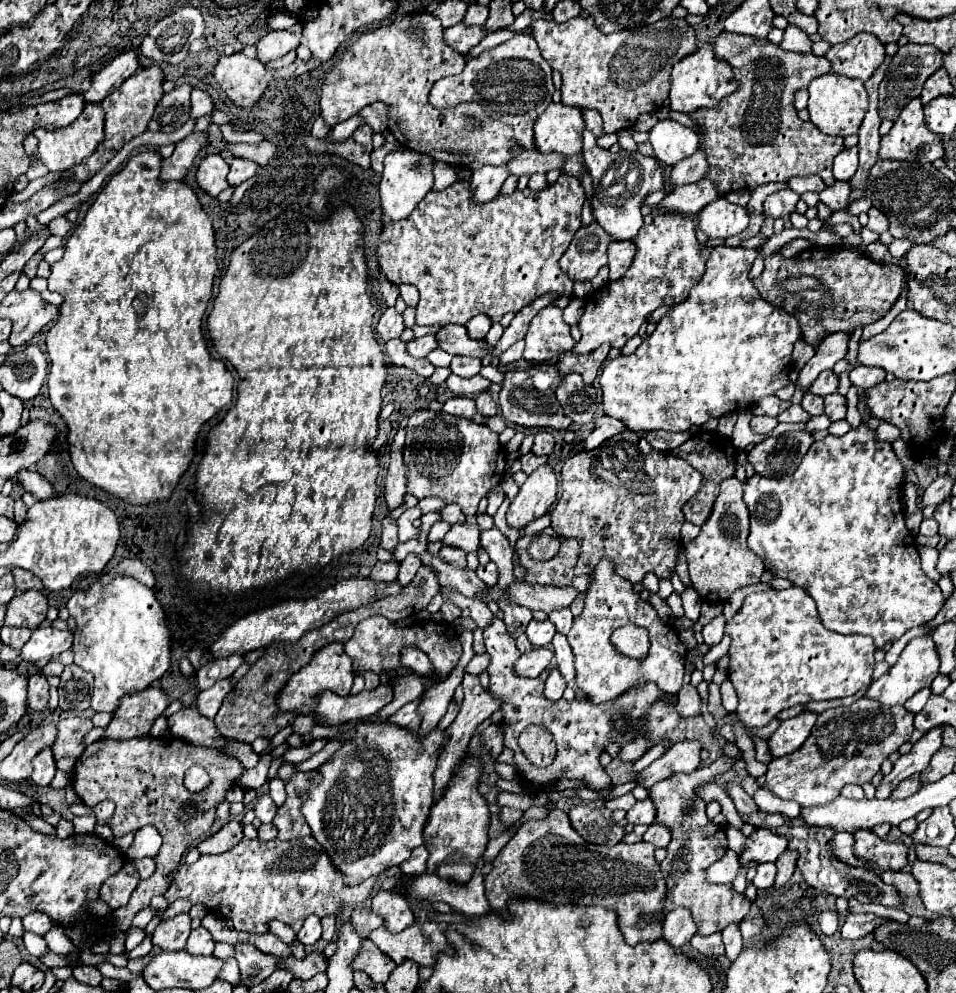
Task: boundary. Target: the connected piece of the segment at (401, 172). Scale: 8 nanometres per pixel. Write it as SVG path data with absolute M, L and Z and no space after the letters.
M397 149L385 157L385 169L383 169L383 177L381 177L379 195L381 195L383 215L387 219L391 219L391 221L405 219L405 215L409 215L419 205L419 201L431 191L433 163L435 163L433 157L419 153L419 151L411 151L411 149Z

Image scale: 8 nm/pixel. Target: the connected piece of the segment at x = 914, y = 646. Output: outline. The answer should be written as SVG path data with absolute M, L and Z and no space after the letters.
M931 635L925 637L915 637L907 643L907 647L903 649L903 653L899 655L899 661L885 673L881 675L877 681L873 681L867 689L867 697L875 699L883 705L903 705L909 697L913 697L917 691L931 687L931 681L937 677L939 673L939 655L937 655L937 647L931 639Z

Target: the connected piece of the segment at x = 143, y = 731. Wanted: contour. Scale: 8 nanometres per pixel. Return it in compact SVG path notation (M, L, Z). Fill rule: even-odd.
M159 685L147 687L141 691L141 695L129 695L129 699L121 701L121 707L115 711L115 717L111 719L103 737L133 739L149 735L153 721L165 711L167 705L167 695Z

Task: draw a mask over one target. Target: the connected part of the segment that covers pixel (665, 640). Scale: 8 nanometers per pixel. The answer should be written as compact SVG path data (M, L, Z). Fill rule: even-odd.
M599 563L591 573L591 577L593 583L585 595L585 609L581 617L575 619L567 635L569 645L575 653L575 667L577 667L575 681L579 689L585 693L587 699L591 699L591 703L605 703L609 699L615 699L625 689L645 681L657 683L657 687L669 695L677 695L677 691L683 685L683 675L685 675L683 665L687 655L687 649L677 635L677 629L675 627L671 629L671 625L661 623L653 605L641 601L641 597L633 591L633 587L625 583L625 579L613 575L613 567L609 567L609 563ZM625 623L633 623L649 631L651 649L643 661L625 659L615 651L615 647L609 641L611 633L617 627L623 627Z

